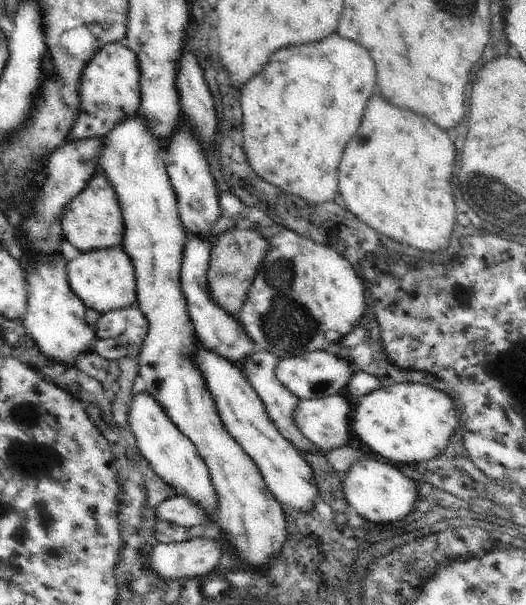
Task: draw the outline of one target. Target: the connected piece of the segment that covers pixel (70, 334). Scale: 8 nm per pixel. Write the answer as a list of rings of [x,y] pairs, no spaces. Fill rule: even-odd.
[[[60,252],[48,256],[48,260],[32,262],[32,258],[28,258],[26,254],[19,260],[28,284],[28,311],[23,322],[25,331],[46,358],[60,364],[76,364],[82,352],[93,351],[96,332],[86,322],[88,308],[70,288],[67,276],[69,261]]]

